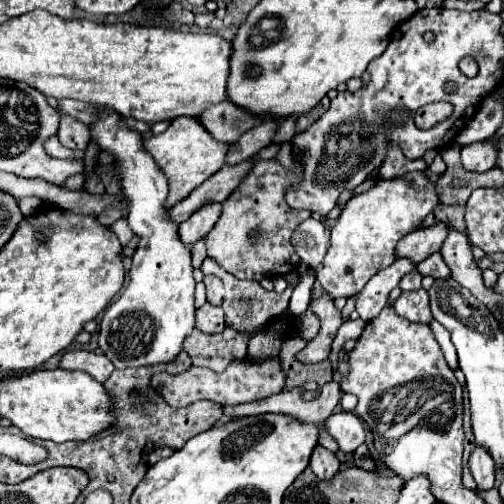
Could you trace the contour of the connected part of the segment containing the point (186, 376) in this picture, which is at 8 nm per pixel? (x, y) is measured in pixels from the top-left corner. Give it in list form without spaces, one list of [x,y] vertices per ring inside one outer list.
[[[272,356],[272,358],[264,358],[260,362],[252,362],[252,360],[242,360],[242,362],[234,362],[230,364],[224,372],[212,372],[208,368],[198,368],[192,366],[188,372],[182,374],[154,374],[150,378],[150,386],[164,398],[164,402],[172,408],[184,408],[194,404],[196,400],[212,400],[220,406],[236,406],[242,402],[254,402],[260,398],[268,398],[272,394],[282,392],[286,384],[286,374],[282,372],[280,366],[280,356]]]

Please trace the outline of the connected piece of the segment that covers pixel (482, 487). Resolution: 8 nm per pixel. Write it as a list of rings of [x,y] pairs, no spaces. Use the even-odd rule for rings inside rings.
[[[474,448],[474,452],[470,454],[470,470],[472,470],[472,476],[476,480],[476,490],[478,492],[486,492],[486,490],[492,490],[494,488],[494,462],[492,462],[492,456],[482,450],[482,448]]]

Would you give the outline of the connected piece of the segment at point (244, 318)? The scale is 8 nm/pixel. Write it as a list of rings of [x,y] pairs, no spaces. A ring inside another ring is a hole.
[[[204,260],[202,264],[202,272],[208,276],[218,276],[222,282],[224,282],[224,288],[226,288],[226,296],[224,296],[224,302],[222,302],[222,310],[226,314],[226,326],[234,326],[236,330],[242,330],[244,334],[254,334],[258,332],[262,326],[266,326],[270,320],[274,320],[276,316],[280,316],[286,308],[288,308],[288,302],[290,302],[290,296],[292,296],[292,286],[288,286],[282,294],[276,294],[274,290],[268,292],[264,290],[258,282],[250,282],[250,280],[240,280],[236,276],[232,276],[230,272],[222,270],[214,260]]]

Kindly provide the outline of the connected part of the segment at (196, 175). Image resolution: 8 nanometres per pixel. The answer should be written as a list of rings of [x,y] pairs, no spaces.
[[[174,118],[166,132],[144,138],[144,146],[168,180],[168,198],[164,204],[166,208],[172,208],[184,200],[194,188],[216,174],[224,166],[224,156],[228,152],[228,144],[214,140],[196,118]]]

